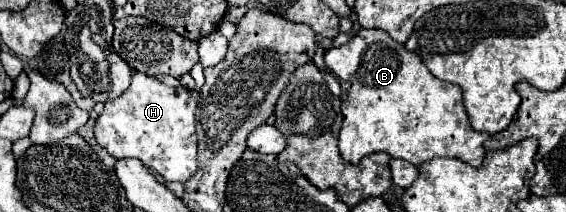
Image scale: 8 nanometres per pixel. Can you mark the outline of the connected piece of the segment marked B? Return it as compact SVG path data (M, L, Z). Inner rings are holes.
M361 28L349 44L331 48L325 54L325 66L337 78L347 80L351 84L347 98L341 102L343 124L339 132L339 152L347 162L359 164L359 160L365 154L387 152L391 158L401 158L415 166L437 156L457 158L471 166L483 164L483 152L485 152L483 142L489 138L489 134L479 134L477 130L471 128L459 86L435 78L423 66L421 58L415 52L409 52L403 44L395 42L389 34L383 34L381 30Z

